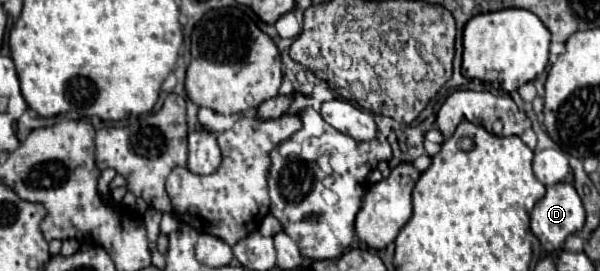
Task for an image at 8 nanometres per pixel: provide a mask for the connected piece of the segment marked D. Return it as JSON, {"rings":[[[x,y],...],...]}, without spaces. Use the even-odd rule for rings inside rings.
{"rings":[[[570,182],[546,186],[546,194],[536,202],[532,214],[532,232],[546,252],[556,252],[568,234],[584,226],[584,208],[576,188]]]}

